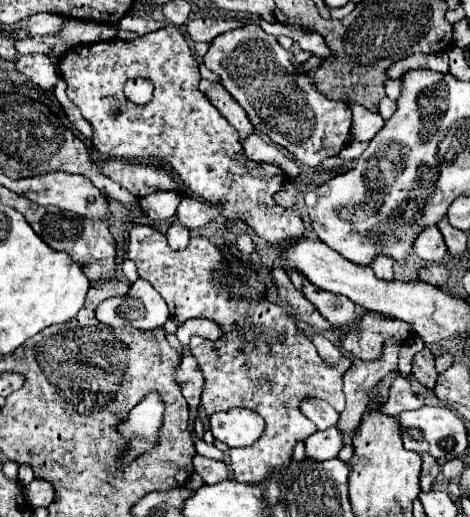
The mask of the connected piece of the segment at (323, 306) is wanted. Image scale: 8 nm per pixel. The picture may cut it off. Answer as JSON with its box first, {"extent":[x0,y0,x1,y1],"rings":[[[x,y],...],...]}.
{"extent":[287,272,355,330],"rings":[[[287,272],[293,286],[297,290],[301,290],[305,294],[305,298],[309,298],[315,308],[323,314],[325,320],[329,320],[331,324],[335,324],[341,330],[347,330],[355,320],[355,304],[351,304],[351,300],[347,300],[347,296],[335,296],[333,292],[323,292],[321,288],[315,288],[315,284],[307,284],[307,280],[303,280],[303,276],[299,276],[299,272]]]}

